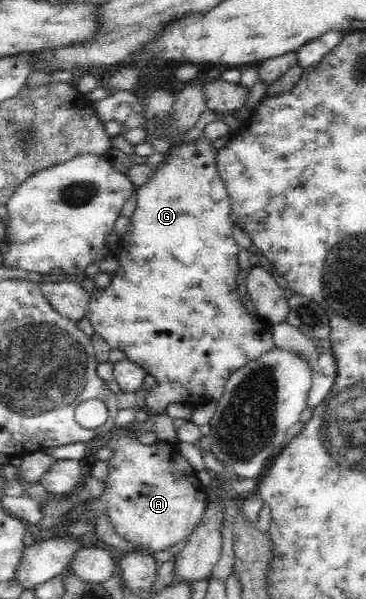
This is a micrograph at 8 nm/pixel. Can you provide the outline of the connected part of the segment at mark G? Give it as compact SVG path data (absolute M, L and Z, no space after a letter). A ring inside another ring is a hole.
M204 136L199 138L197 144L193 141L184 144L179 148L173 148L172 145L166 156L166 160L162 162L161 167L151 176L150 180L141 187L136 187L136 208L130 217L130 226L122 233L122 250L120 250L120 270L114 271L108 287L104 290L92 290L90 292L90 302L87 306L85 317L90 320L96 333L98 333L110 345L110 348L119 348L126 354L126 358L141 366L146 370L146 374L151 374L156 378L154 388L146 394L145 407L152 413L164 413L166 407L171 402L180 402L191 408L204 406L208 402L214 402L220 399L225 392L225 385L232 372L238 371L239 367L248 364L256 358L260 358L260 354L266 354L276 348L276 343L272 339L272 329L270 325L252 314L244 307L242 298L238 294L238 284L236 284L236 276L240 272L238 265L239 247L234 241L232 228L235 224L231 221L231 204L227 194L226 185L222 181L222 177L216 169L216 152L218 145L211 144L204 139Z

